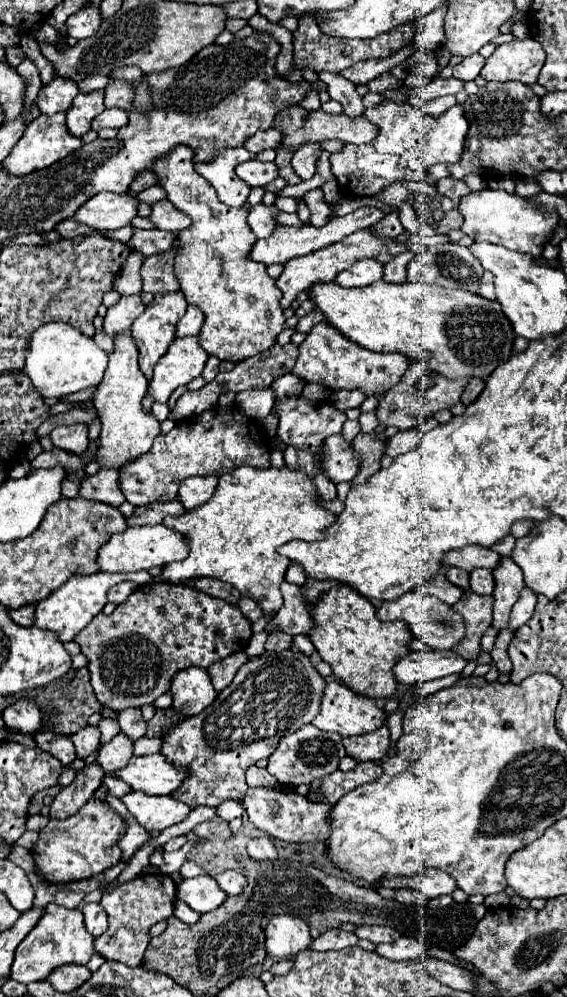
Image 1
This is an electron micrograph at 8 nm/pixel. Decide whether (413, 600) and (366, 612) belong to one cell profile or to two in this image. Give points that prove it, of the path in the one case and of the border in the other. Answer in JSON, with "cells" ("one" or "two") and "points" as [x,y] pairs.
{"cells":"two","points":[[378,603],[378,617],[381,620],[387,622],[405,621],[414,637]]}

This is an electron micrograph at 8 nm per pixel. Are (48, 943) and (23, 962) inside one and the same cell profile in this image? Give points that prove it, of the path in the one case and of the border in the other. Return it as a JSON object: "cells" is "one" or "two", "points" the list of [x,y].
{"cells":"one","points":[[37,955]]}

